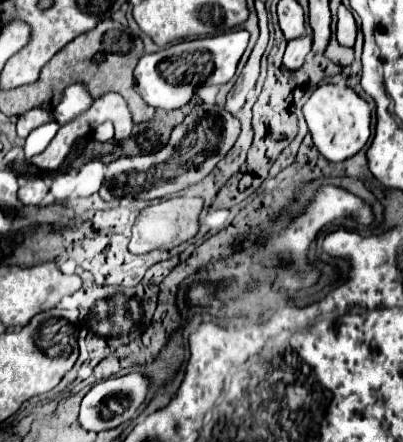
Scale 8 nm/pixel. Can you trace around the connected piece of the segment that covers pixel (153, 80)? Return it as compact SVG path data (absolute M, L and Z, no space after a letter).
M233 30L219 36L183 40L157 54L145 54L141 56L135 68L137 92L153 108L163 108L163 110L179 108L191 100L193 90L199 84L207 80L211 80L213 84L227 84L235 76L237 64L247 48L247 42L249 42L247 30Z

